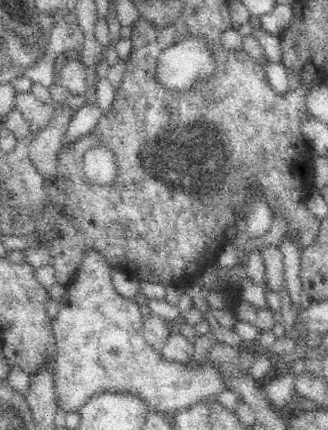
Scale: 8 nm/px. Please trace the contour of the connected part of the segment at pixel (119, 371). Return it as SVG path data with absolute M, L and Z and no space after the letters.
M92 248L85 250L85 253L81 259L80 265L76 268L73 274L73 280L66 288L64 299L59 304L59 311L57 316L52 320L52 331L56 338L56 344L58 344L58 357L56 357L57 375L54 377L55 394L57 399L58 408L66 410L66 412L79 411L86 403L96 394L102 393L116 393L116 394L129 394L142 402L146 402L149 412L157 412L158 414L176 414L178 411L192 406L199 402L216 400L219 395L224 394L231 389L229 385L229 377L223 373L218 364L202 363L199 366L187 366L179 364L173 361L164 359L160 353L154 351L148 342L145 340L142 332L142 325L144 315L140 311L140 304L132 298L126 298L116 292L112 285L112 273L111 267L107 262L107 259L98 250Z

